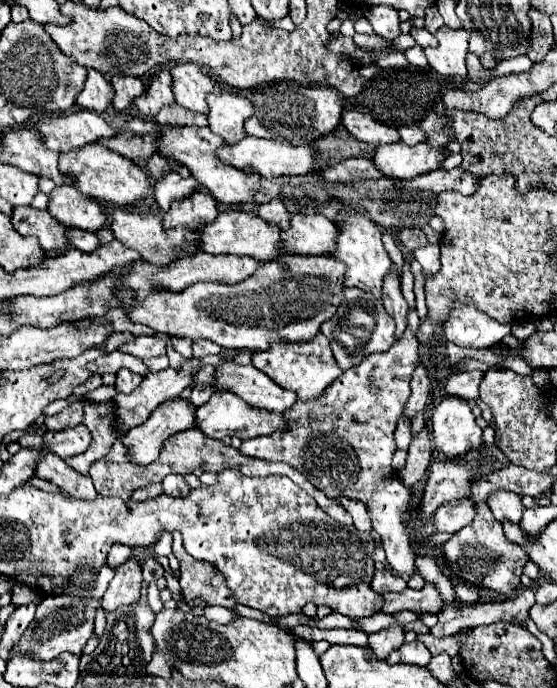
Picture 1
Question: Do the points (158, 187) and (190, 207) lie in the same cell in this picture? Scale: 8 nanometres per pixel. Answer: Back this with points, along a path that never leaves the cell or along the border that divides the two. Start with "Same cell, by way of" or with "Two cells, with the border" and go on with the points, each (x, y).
Two cells, with the border (161, 214), (167, 212), (167, 210), (169, 210), (173, 202), (184, 200), (185, 198), (191, 197), (196, 191), (198, 191), (198, 189), (201, 188)

